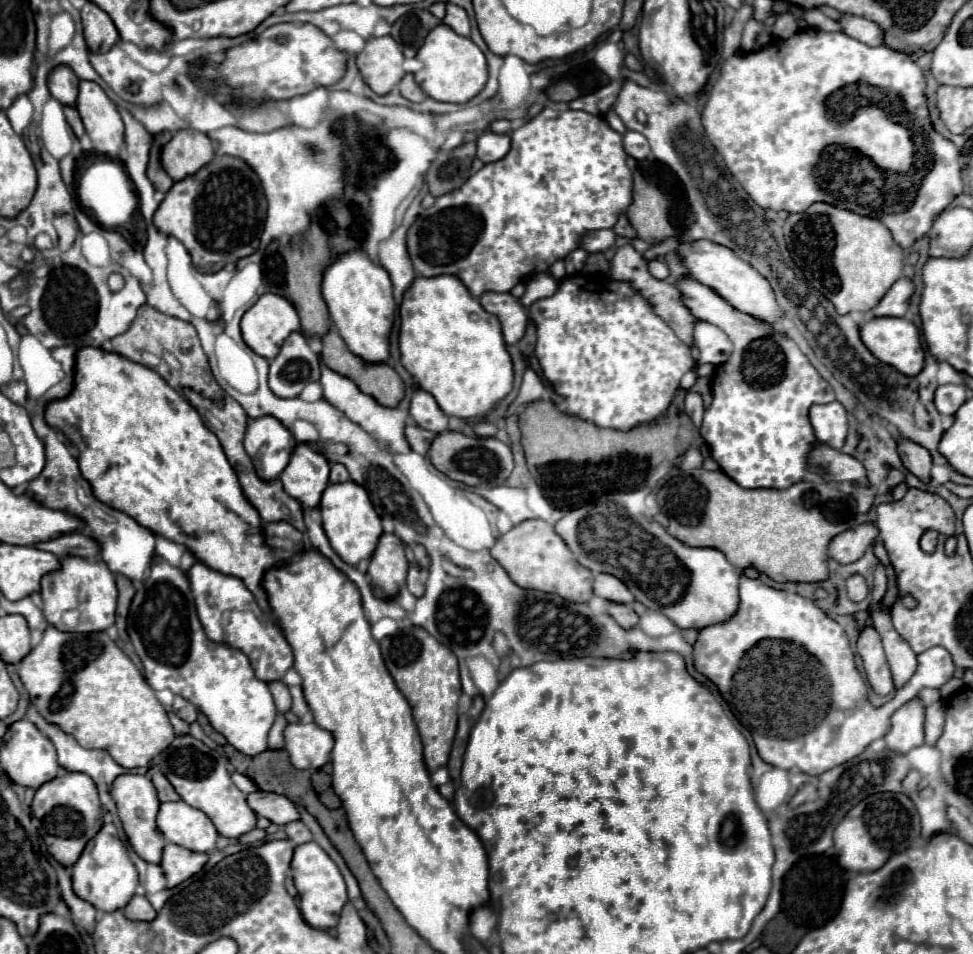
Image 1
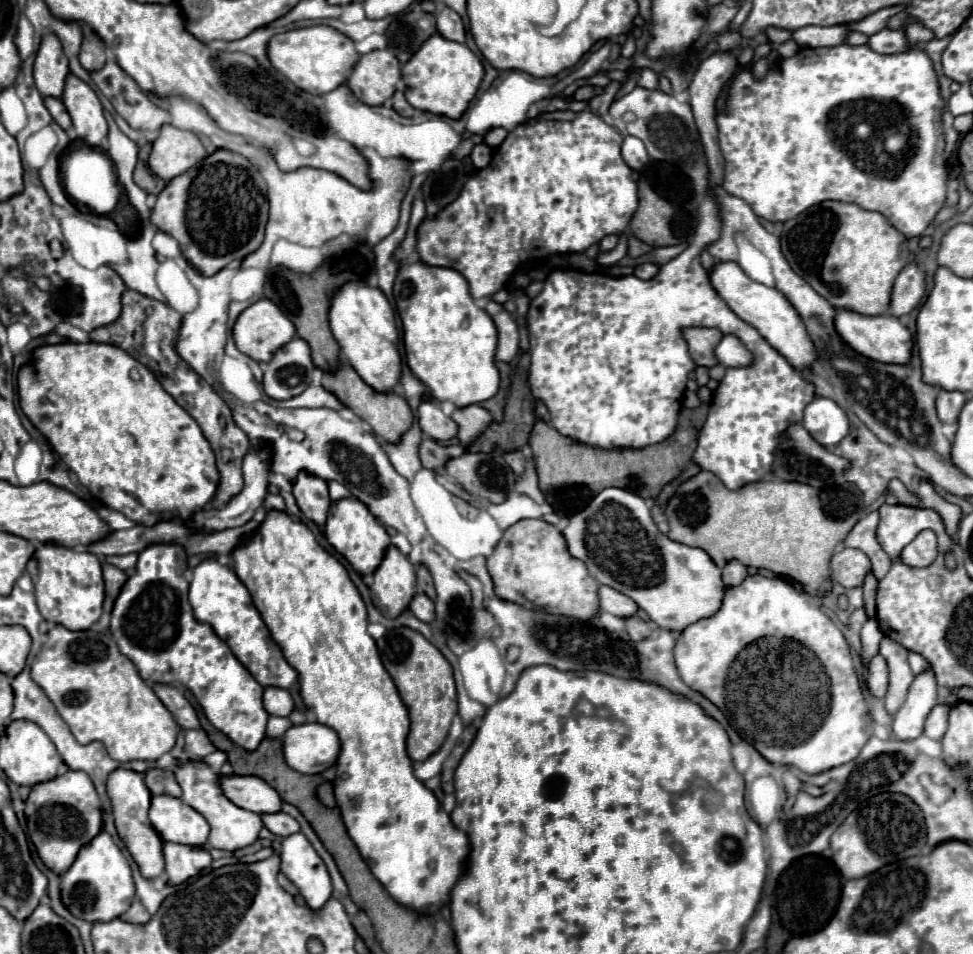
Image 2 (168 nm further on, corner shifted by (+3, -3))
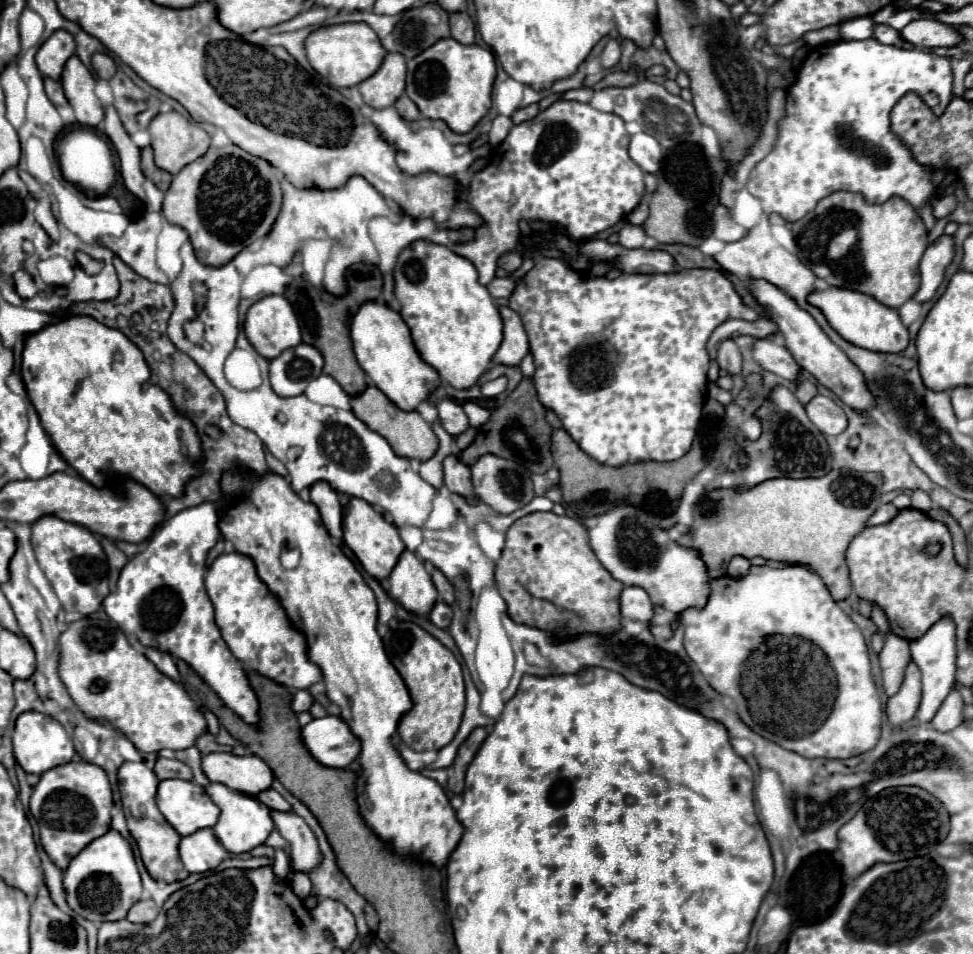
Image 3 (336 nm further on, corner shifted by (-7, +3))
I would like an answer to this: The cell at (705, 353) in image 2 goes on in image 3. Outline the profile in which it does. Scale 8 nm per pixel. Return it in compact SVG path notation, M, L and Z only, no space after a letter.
M724 340L718 348L718 364L722 370L726 370L730 376L742 374L742 354L734 340Z

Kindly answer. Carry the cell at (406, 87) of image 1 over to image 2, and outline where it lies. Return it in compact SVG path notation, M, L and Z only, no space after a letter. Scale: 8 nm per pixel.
M396 90L396 94L392 96L392 106L394 106L394 110L398 112L398 114L402 114L402 116L414 116L414 108L408 104L408 100L406 100L406 96L404 96L404 92L402 90Z

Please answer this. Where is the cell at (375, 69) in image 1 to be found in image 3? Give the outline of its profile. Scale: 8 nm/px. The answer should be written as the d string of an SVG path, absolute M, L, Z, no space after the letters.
M386 54L374 76L358 84L362 100L376 110L392 106L406 86L406 62L402 54Z

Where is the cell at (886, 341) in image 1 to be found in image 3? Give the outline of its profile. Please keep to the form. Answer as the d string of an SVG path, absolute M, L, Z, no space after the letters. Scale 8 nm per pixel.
M824 288L808 294L808 304L822 310L828 324L848 342L874 352L902 352L908 346L908 328L900 322L894 308L888 308L868 294L846 288Z

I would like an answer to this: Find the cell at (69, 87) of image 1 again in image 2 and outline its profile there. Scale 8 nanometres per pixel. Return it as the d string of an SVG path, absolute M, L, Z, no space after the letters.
M54 34L44 36L34 60L36 88L40 90L42 96L62 98L68 74L70 74L68 58L64 56L62 44L58 42L58 38L54 38Z

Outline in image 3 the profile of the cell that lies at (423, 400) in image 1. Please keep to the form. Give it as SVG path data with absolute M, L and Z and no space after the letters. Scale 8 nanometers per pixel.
M444 398L438 402L438 414L440 414L440 422L444 430L452 436L458 436L470 428L468 416L464 414L462 406L450 398Z

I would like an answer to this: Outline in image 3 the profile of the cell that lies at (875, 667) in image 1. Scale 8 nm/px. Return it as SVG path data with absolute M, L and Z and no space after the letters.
M886 634L884 648L880 652L880 666L882 666L882 684L888 696L894 696L904 680L904 670L910 664L910 648L908 640L896 636L896 634Z

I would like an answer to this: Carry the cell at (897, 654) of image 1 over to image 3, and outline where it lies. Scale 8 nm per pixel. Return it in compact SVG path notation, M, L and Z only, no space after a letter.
M914 662L906 668L906 678L902 682L902 688L898 694L888 698L886 702L886 716L892 726L902 726L908 720L912 720L918 712L922 698L922 686L920 686L920 670Z

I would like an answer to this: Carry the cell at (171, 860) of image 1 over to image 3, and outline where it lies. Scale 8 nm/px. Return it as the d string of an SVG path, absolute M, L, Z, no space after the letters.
M202 828L180 842L180 860L188 872L208 872L216 870L218 864L228 858L226 848L216 840L212 828Z

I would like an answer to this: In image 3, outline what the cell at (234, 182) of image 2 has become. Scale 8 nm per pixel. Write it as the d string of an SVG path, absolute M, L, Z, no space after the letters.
M228 144L224 148L208 148L204 156L174 176L162 204L162 216L188 232L196 258L202 264L224 266L268 232L280 206L282 190L280 180L272 174L272 166L236 144Z

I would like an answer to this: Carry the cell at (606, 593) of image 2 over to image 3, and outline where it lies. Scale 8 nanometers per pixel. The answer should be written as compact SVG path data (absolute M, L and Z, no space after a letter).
M624 588L620 596L622 616L636 622L650 622L654 616L654 606L642 588Z

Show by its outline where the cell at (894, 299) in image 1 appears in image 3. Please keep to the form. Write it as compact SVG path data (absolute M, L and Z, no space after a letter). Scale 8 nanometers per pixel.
M948 234L940 236L936 242L932 242L926 248L926 252L920 260L922 284L920 284L918 292L914 294L916 302L928 302L934 296L936 288L944 280L946 266L952 262L952 258L954 258L954 238Z

